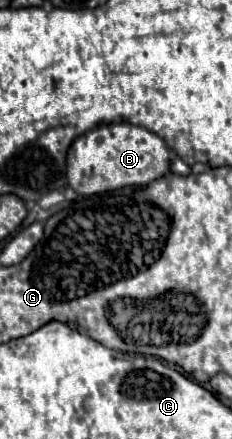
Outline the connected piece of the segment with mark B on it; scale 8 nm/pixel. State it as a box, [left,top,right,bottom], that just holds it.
[67,123,169,195]

